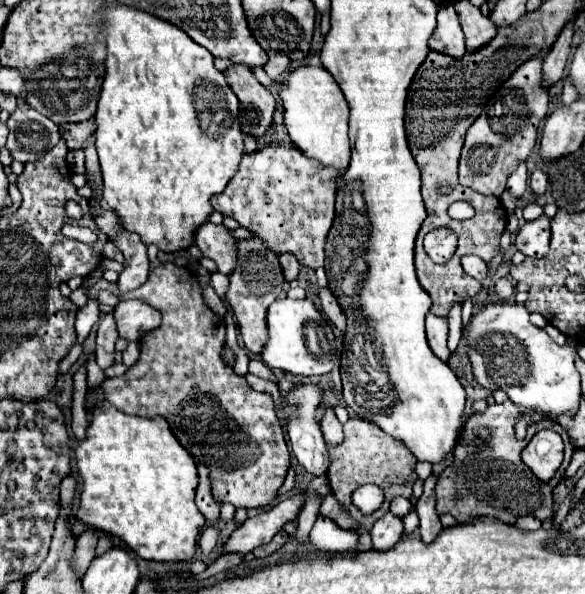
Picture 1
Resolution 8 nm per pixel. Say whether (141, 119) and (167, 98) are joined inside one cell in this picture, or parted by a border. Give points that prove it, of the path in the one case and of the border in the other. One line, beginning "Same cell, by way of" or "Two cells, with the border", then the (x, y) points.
Same cell, by way of (151, 105)

